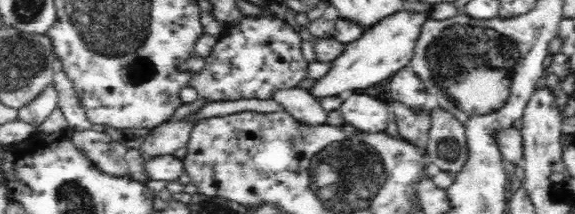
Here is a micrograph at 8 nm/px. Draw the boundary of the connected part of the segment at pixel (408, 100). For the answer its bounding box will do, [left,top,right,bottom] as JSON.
[389,64,428,109]

